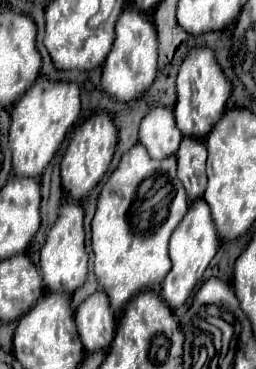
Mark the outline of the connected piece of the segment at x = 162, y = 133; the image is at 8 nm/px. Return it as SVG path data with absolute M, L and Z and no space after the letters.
M156 108L156 110L148 112L148 116L142 120L142 124L140 124L140 144L146 146L146 150L148 150L148 154L150 154L152 158L162 160L162 158L174 156L174 154L178 152L180 142L182 142L182 134L180 134L180 130L176 128L172 108Z

